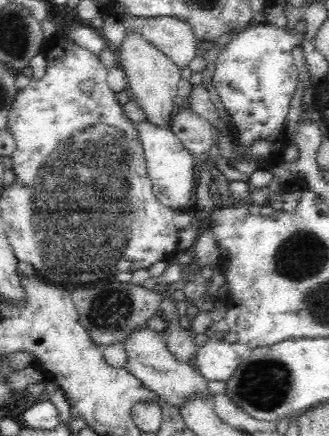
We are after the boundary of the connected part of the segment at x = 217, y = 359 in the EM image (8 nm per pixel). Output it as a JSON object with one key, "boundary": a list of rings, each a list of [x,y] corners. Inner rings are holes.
{"boundary":[[[212,336],[198,348],[193,365],[209,381],[227,381],[240,364],[233,342],[216,340]]]}

